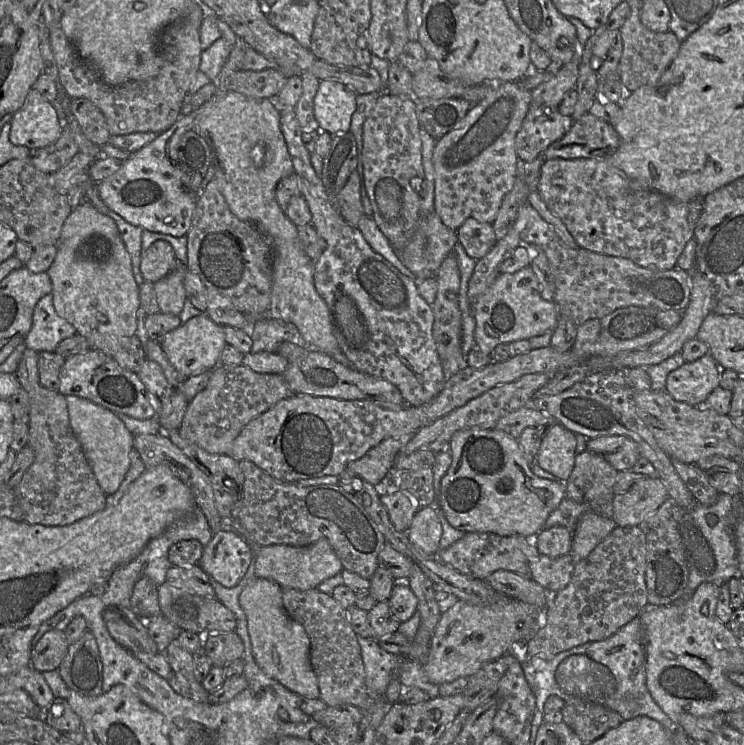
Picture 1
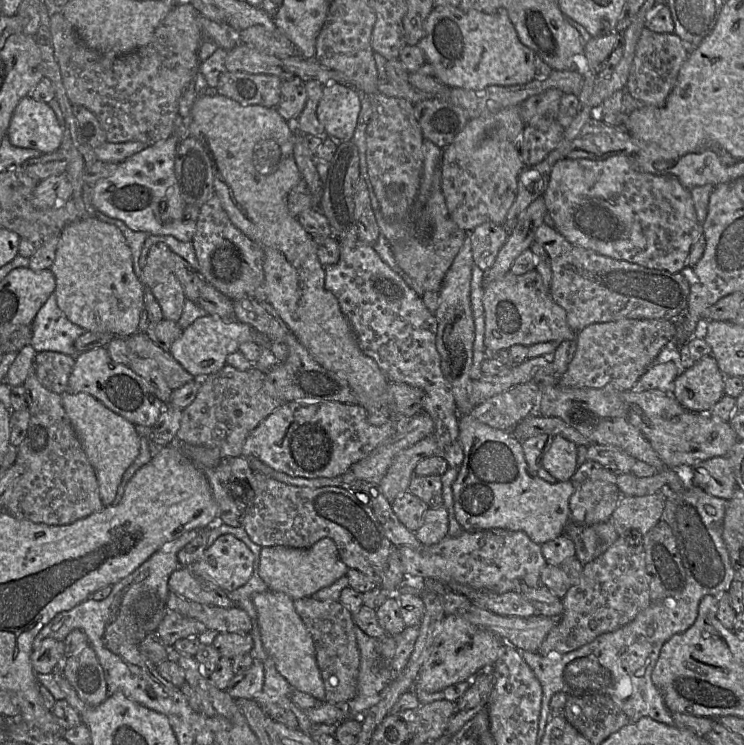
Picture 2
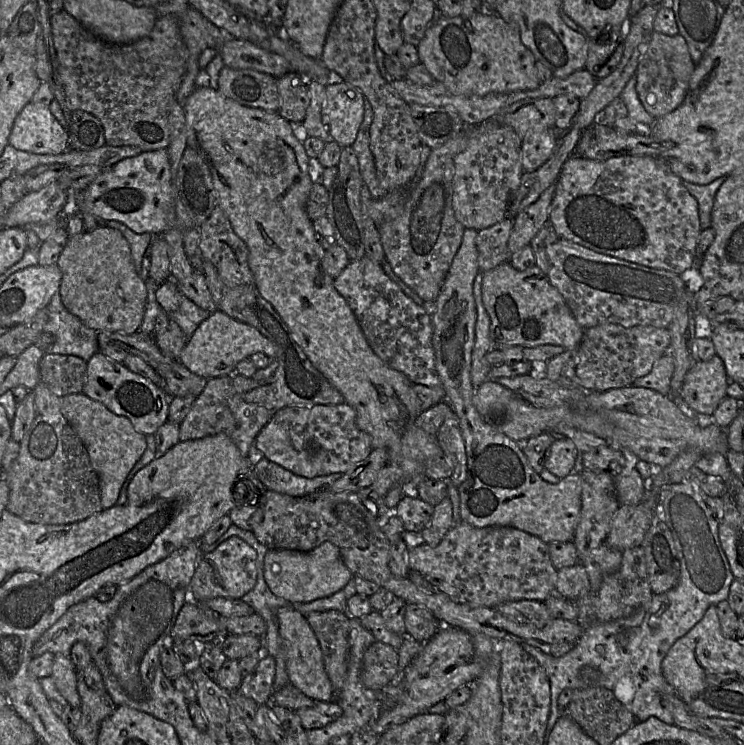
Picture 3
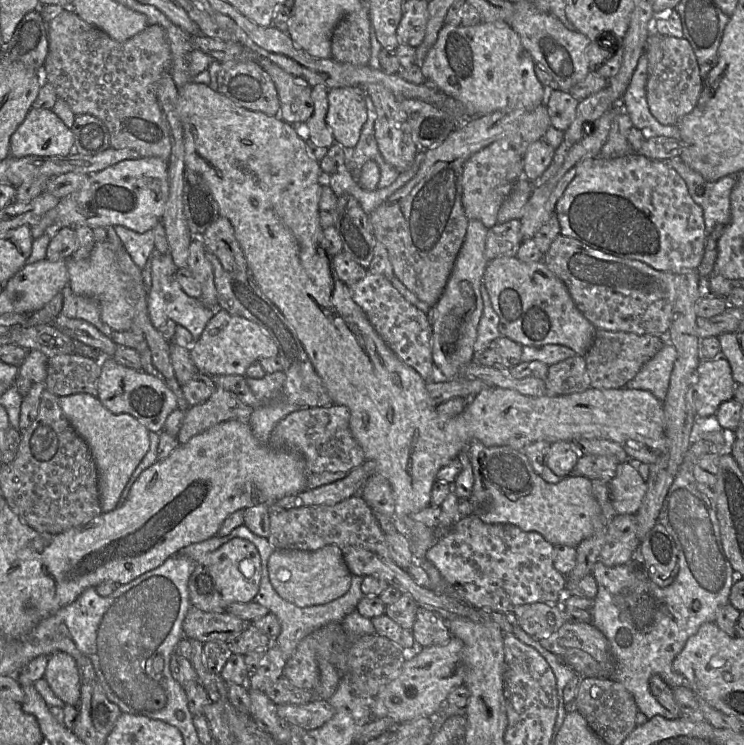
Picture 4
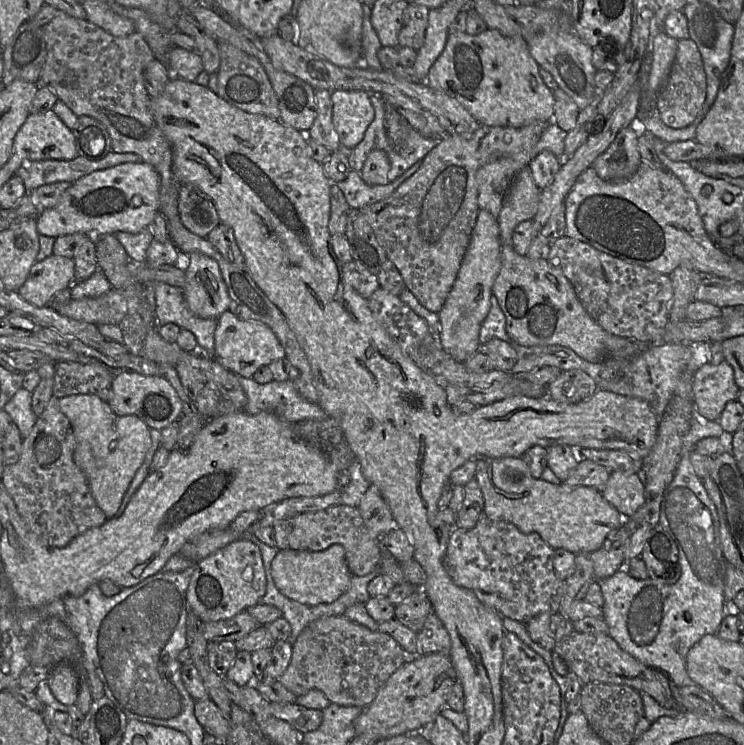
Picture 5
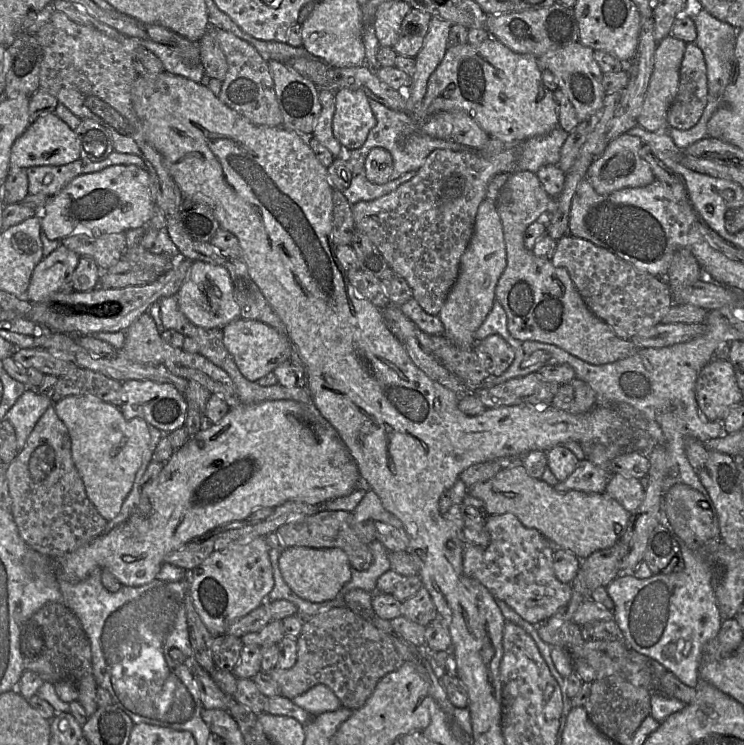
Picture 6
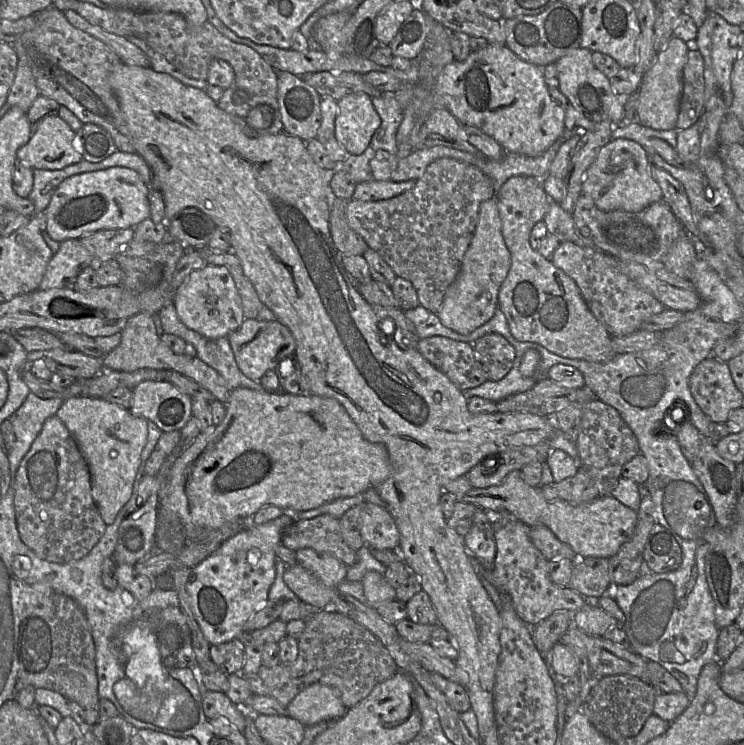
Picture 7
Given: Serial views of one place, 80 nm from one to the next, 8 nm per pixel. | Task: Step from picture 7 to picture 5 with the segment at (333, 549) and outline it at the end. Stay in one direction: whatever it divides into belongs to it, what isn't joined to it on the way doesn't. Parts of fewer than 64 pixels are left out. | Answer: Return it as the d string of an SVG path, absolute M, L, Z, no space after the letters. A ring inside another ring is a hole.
M334 505L315 512L306 512L277 521L273 526L276 548L279 550L323 551L339 544L345 550L346 562L352 575L365 576L376 569L379 575L389 576L395 584L407 582L400 564L387 551L383 551L379 538L368 532L357 507Z

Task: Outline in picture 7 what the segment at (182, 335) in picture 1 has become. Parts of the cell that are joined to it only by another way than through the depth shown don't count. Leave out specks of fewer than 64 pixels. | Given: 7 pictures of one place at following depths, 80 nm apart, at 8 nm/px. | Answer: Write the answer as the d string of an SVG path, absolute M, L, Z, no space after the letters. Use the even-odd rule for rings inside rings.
M245 319L241 326L227 337L241 372L253 381L259 381L268 371L289 356L295 355L296 343L290 330L278 321Z

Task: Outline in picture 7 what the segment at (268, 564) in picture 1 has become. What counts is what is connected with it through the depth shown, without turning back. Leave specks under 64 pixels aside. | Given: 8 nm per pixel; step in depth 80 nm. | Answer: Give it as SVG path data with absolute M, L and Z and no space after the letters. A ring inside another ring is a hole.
M310 548L297 550L296 560L297 563L287 567L284 572L283 579L286 585L302 602L318 609L324 608L331 603L339 584L346 580L349 567L331 554Z

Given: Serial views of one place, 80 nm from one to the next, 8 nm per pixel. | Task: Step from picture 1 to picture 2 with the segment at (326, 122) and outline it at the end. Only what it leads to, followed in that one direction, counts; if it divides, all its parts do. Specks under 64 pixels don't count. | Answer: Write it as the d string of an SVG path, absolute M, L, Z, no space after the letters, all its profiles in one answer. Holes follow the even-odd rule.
M336 82L324 85L317 106L317 117L328 137L336 142L351 141L361 109L361 93Z

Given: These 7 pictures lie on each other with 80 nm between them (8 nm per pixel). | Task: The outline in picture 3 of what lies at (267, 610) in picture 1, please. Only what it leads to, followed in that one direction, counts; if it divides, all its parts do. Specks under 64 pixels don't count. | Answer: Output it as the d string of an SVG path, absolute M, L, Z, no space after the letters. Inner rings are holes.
M291 606L276 612L279 635L286 653L286 671L289 681L315 701L329 701L333 697L331 681L326 673L319 641L304 615Z

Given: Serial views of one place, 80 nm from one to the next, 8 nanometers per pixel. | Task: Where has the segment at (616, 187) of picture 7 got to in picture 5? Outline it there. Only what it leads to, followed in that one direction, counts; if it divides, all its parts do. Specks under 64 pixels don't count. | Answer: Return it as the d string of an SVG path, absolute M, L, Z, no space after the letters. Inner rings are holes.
M629 126L617 133L613 142L591 166L602 180L615 181L631 177L641 162L638 134Z

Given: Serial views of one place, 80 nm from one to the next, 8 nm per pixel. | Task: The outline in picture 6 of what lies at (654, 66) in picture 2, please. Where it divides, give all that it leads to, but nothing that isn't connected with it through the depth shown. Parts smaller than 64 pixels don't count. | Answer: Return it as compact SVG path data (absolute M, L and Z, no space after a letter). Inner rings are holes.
M693 42L686 43L679 72L679 88L667 113L667 124L678 130L692 128L700 119L707 104L706 63L702 50Z

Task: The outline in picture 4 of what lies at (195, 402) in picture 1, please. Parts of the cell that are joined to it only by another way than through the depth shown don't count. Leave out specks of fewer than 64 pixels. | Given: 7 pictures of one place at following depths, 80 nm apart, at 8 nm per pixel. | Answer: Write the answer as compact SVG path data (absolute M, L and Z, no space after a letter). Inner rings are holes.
M216 387L207 401L186 411L178 433L179 444L185 444L192 437L224 421L237 420L249 424L253 409L233 393Z

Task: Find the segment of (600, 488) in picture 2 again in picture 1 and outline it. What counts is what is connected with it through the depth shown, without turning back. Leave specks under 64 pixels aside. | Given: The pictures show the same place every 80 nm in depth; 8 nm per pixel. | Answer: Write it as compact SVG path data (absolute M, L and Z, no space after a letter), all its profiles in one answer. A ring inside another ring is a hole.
M585 450L575 456L574 468L564 483L566 498L576 503L612 503L617 473L601 456Z

